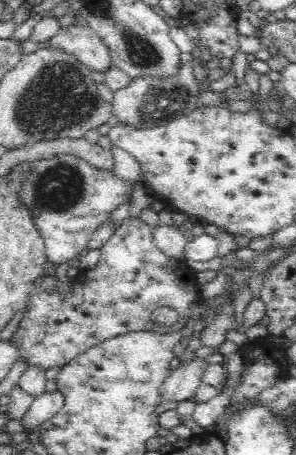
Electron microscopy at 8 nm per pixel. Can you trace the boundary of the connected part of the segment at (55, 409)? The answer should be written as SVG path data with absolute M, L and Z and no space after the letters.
M45 391L39 396L34 397L33 402L22 416L23 430L22 432L29 432L35 430L49 420L55 413L58 413L64 405L62 394L58 391Z

